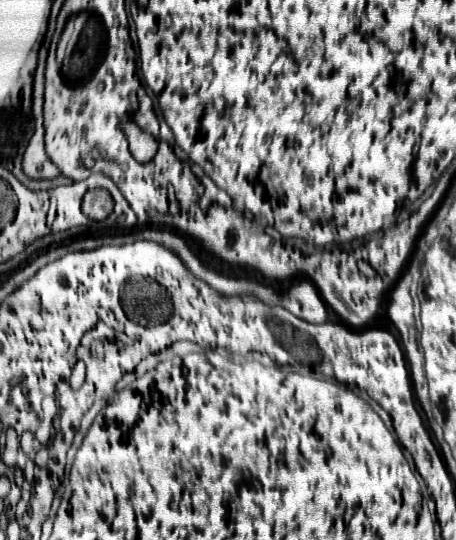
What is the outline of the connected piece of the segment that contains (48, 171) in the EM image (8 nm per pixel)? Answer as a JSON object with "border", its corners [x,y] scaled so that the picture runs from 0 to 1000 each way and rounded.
{"border":[[[79,235],[66,269],[53,283],[53,317],[70,331],[118,331],[132,324],[123,302],[114,302],[96,272],[96,239]]]}

